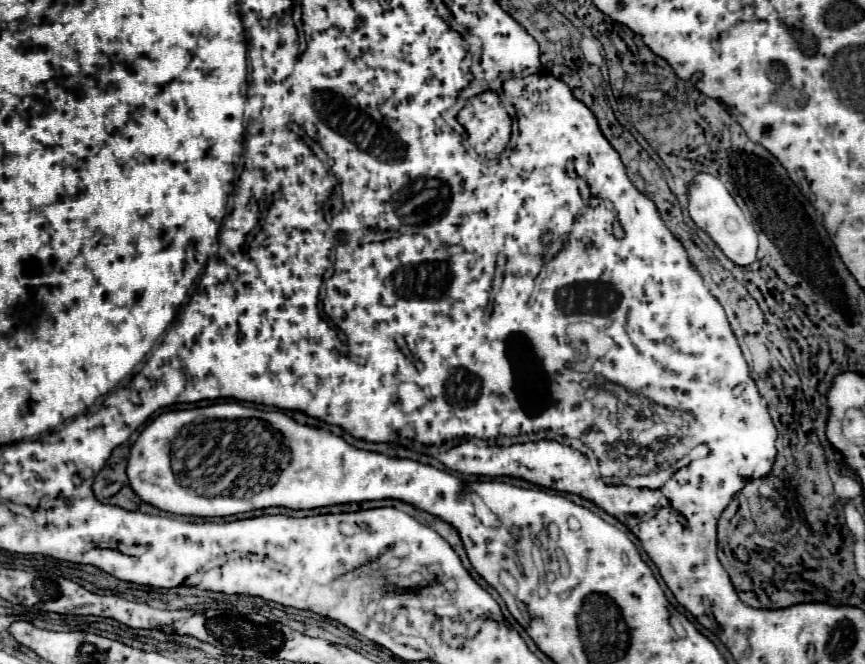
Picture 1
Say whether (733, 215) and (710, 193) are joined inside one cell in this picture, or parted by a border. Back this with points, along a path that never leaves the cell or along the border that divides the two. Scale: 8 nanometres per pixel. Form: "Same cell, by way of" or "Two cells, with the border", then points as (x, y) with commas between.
Same cell, by way of (721, 202)

